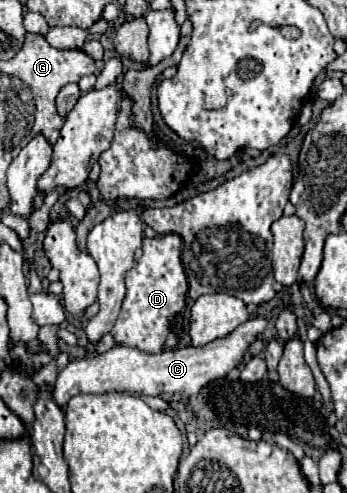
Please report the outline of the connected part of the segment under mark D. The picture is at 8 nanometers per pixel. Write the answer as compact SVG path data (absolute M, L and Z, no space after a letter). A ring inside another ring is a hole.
M175 233L143 239L143 257L125 277L127 295L111 331L119 345L137 347L147 353L163 351L171 323L185 307L187 277L181 263L181 245L183 241Z

